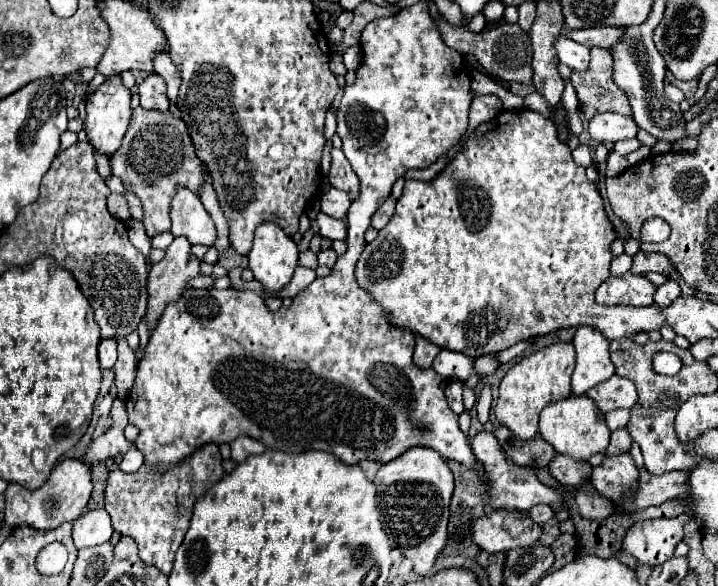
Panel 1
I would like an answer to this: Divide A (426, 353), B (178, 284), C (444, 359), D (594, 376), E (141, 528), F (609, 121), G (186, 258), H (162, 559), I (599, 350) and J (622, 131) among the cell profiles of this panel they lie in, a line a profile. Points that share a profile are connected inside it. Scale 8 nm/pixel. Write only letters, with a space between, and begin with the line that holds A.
A
B G
C
D I
E H
F J

